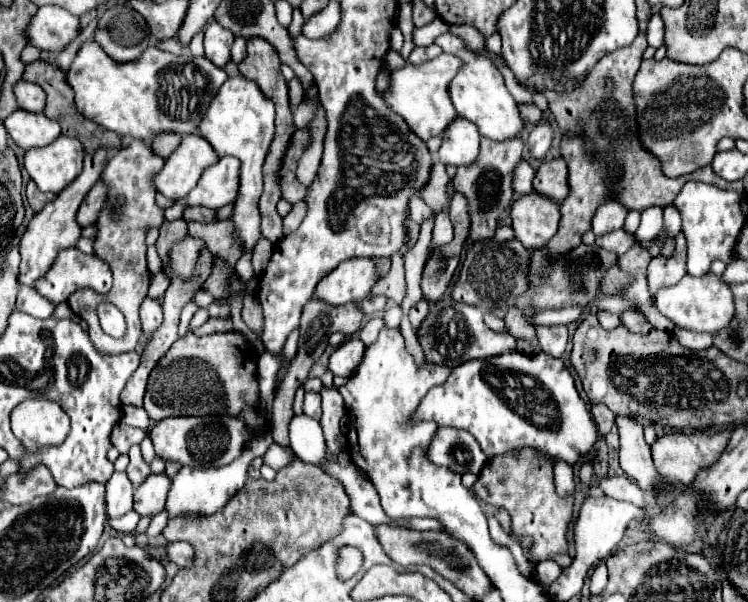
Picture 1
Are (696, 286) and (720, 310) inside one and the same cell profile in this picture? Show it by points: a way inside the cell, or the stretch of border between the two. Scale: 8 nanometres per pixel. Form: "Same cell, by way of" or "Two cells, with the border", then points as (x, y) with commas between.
Same cell, by way of (705, 302)

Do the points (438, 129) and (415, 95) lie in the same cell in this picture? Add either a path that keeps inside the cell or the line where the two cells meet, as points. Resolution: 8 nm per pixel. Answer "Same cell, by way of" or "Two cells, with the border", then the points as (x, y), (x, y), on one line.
Same cell, by way of (428, 111)

